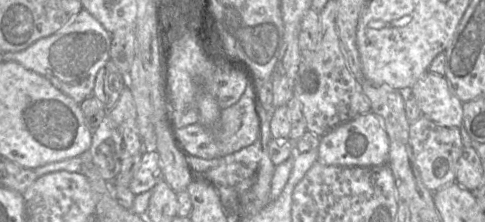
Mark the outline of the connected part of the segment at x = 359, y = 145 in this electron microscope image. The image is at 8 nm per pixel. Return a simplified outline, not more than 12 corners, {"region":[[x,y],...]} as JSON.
{"region":[[370,111],[320,137],[317,161],[387,164],[388,135]]}

